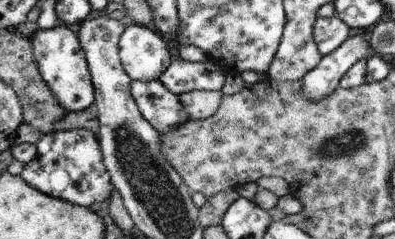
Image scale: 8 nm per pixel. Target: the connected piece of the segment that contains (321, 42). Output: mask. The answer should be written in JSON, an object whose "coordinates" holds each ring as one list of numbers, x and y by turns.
{"coordinates":[[337,16,316,17,313,24,313,38,321,56,334,52,353,32]]}

